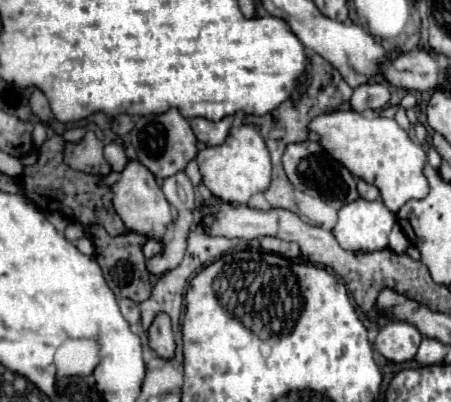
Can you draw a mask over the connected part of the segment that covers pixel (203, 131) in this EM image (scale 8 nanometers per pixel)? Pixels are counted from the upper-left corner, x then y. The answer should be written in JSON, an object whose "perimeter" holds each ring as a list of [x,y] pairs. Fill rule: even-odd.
{"perimeter":[[[226,116],[218,122],[212,122],[206,118],[192,118],[190,126],[192,126],[198,142],[202,142],[206,146],[216,146],[216,144],[222,144],[224,138],[228,136],[228,130],[232,126],[232,116]]]}

